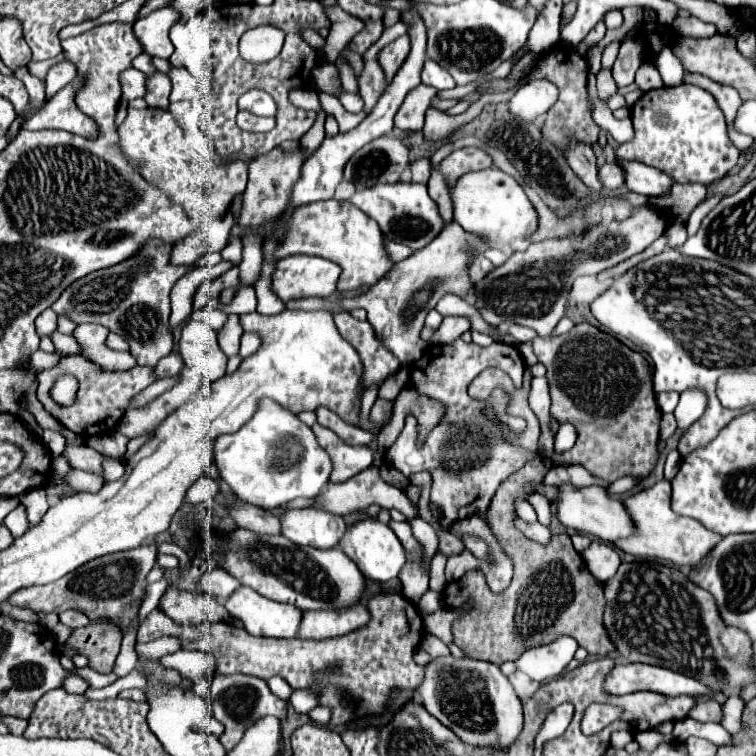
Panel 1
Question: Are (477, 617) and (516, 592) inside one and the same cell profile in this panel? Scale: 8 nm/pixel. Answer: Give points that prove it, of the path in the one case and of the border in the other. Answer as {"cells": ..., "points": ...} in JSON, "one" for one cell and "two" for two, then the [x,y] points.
{"cells":"one","points":[[503,612]]}

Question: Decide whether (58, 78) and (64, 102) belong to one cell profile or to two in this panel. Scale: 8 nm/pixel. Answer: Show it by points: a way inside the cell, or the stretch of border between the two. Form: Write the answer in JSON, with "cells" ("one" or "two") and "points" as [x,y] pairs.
{"cells":"two","points":[[46,102],[50,102],[57,93],[68,87],[77,77]]}

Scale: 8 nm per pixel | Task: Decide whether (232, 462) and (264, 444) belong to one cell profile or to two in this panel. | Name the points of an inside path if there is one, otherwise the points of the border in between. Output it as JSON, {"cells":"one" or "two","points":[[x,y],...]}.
{"cells":"one","points":[[249,458]]}

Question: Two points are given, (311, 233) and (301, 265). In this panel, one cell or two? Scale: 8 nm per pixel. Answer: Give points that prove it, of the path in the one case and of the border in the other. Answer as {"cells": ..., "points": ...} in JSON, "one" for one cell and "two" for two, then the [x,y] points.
{"cells":"two","points":[[277,261],[298,254],[331,260],[341,268],[341,274],[336,284],[337,291]]}

